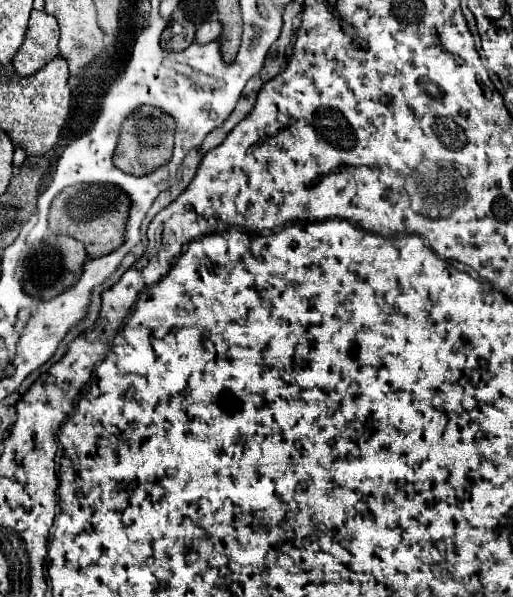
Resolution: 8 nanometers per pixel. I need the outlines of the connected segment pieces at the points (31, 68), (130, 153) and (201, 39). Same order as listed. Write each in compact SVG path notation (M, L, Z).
M31 11L29 29L13 69L21 77L29 77L59 55L59 25L57 19L45 11Z
M139 107L139 111L133 111L127 121L121 125L119 143L113 155L113 163L133 175L145 175L151 173L163 165L173 155L173 133L175 133L175 121L165 111L159 111L157 107Z
M209 19L209 21L205 21L205 23L197 29L195 41L197 41L197 43L211 43L211 41L215 41L219 35L221 35L221 23L219 23L217 19Z

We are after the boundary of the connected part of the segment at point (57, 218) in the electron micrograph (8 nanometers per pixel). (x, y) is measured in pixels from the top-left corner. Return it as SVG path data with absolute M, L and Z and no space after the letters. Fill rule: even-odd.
M107 183L73 185L63 189L53 199L49 213L49 227L59 235L69 235L79 239L85 245L89 259L95 259L123 245L129 207L131 207L131 199L123 189L115 185L107 185Z

